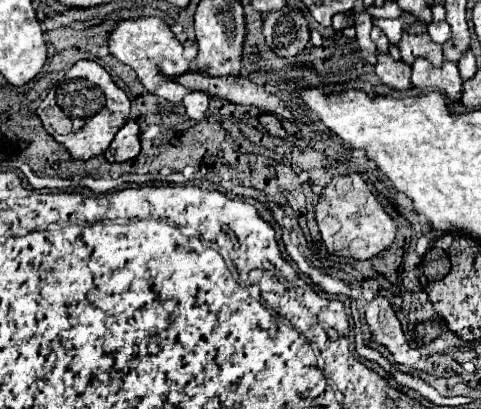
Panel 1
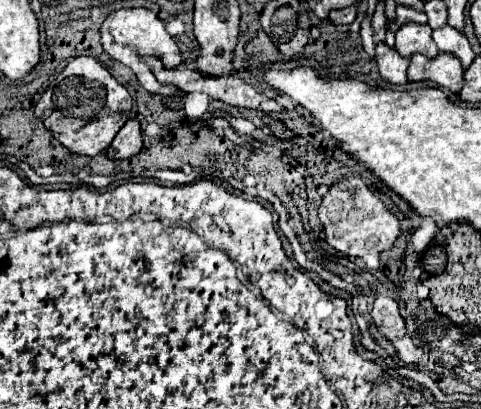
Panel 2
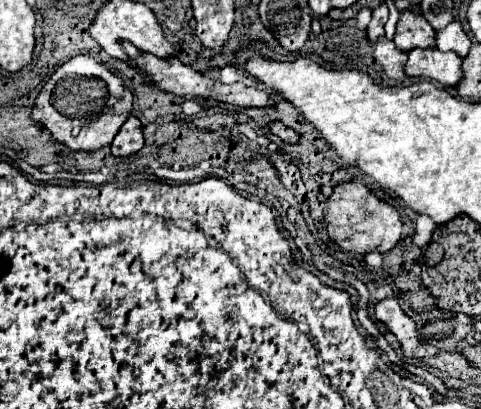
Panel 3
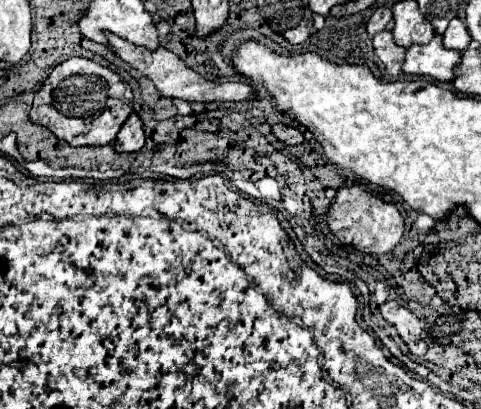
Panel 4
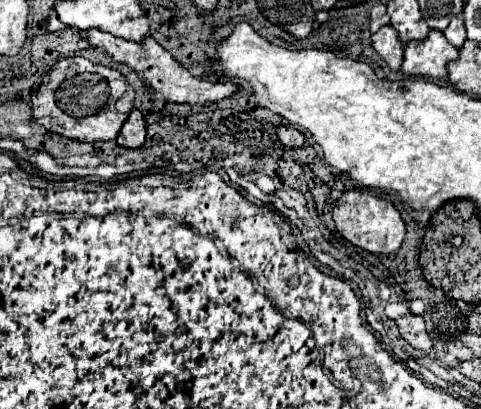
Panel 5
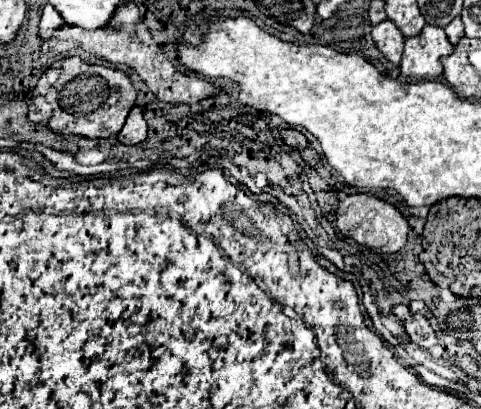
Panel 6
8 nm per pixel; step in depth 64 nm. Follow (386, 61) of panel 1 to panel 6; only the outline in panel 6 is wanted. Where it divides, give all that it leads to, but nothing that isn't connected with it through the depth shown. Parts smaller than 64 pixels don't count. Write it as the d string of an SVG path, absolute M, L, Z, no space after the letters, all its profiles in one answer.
M384 20L384 22L376 24L372 28L372 38L374 38L376 46L380 48L380 52L390 62L400 64L400 56L402 56L402 48L404 48L404 36L392 20Z

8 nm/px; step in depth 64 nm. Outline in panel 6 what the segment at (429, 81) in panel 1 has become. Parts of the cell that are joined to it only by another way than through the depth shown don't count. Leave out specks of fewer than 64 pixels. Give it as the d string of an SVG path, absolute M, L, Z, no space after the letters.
M426 24L420 34L406 38L400 72L406 78L436 78L442 74L440 58L452 52L444 28Z

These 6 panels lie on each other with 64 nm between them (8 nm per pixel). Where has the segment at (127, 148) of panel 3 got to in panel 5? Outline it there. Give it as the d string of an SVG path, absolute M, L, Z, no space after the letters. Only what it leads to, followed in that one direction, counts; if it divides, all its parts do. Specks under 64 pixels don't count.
M134 110L128 120L124 122L116 142L124 148L140 148L144 144L144 138L146 138L146 122L144 122L144 116L140 110Z

